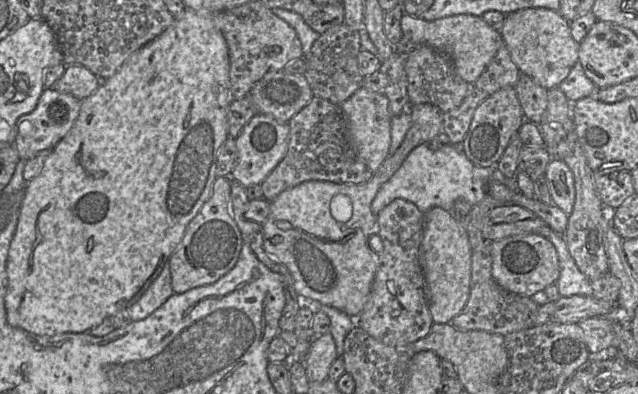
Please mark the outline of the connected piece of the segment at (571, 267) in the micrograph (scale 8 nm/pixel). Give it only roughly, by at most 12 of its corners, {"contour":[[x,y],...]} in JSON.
{"contour":[[548,225],[540,235],[558,254],[560,296],[593,295],[591,281],[577,267],[563,235]]}

